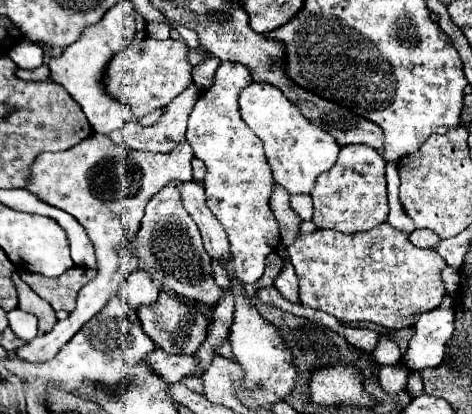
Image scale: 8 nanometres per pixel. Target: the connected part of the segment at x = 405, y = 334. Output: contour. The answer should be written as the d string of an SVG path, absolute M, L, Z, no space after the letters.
M404 328L404 330L398 330L398 332L392 334L392 338L394 338L396 344L400 346L402 354L406 352L406 348L408 348L408 340L412 338L412 334L414 334L414 328Z

